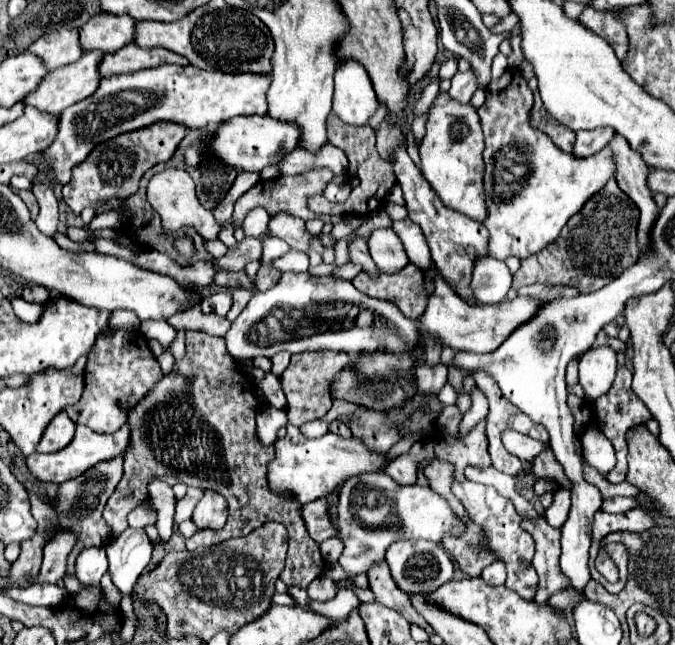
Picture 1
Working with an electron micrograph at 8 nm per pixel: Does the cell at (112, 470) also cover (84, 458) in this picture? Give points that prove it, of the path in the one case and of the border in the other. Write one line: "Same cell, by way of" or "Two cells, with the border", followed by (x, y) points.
Two cells, with the border (60, 485), (62, 482), (67, 482), (72, 478), (78, 478), (85, 471), (100, 464), (100, 462), (107, 462), (117, 457), (123, 459)

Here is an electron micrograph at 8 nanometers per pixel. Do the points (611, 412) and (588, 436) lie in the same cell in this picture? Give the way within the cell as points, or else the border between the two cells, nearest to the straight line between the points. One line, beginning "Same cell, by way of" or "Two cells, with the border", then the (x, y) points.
Two cells, with the border (592, 424), (612, 442), (613, 449), (615, 450), (616, 467), (606, 477)

